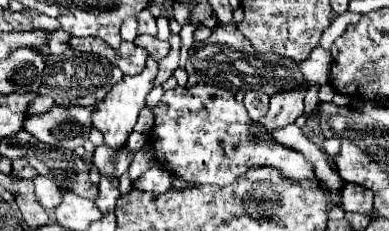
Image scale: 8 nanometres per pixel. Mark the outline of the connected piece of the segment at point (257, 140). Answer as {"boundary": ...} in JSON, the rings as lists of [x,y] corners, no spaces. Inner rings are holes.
{"boundary":[[[197,84],[191,90],[179,88],[175,92],[175,100],[181,98],[185,98],[185,116],[181,112],[183,102],[169,106],[163,104],[163,110],[155,112],[155,126],[149,134],[157,162],[171,174],[193,184],[227,186],[239,174],[251,168],[271,166],[291,180],[315,178],[311,166],[303,160],[303,154],[281,146],[267,132],[253,136],[253,122],[247,116],[245,106],[239,104],[231,92],[215,88],[211,84]]]}

